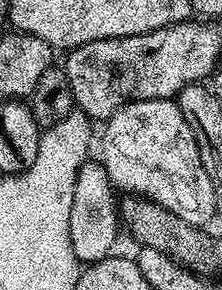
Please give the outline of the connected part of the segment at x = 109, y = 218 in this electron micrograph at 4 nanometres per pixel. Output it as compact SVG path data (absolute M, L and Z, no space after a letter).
M87 162L78 167L72 194L72 212L68 214L68 242L79 265L94 264L115 251L114 239L120 233L120 210L116 200L114 204L114 195L105 164Z

